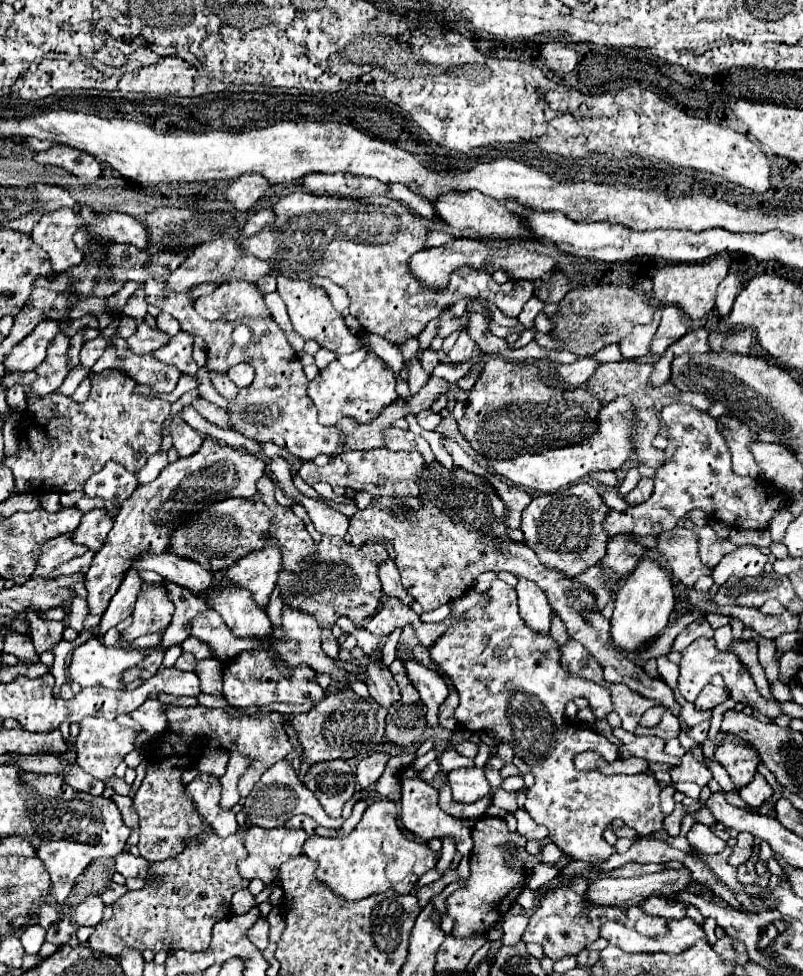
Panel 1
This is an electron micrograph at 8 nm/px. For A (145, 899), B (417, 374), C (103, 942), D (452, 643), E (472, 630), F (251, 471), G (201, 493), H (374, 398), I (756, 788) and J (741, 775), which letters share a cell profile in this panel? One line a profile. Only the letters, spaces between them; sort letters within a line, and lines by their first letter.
A C
B
D E
F G
H
I
J

